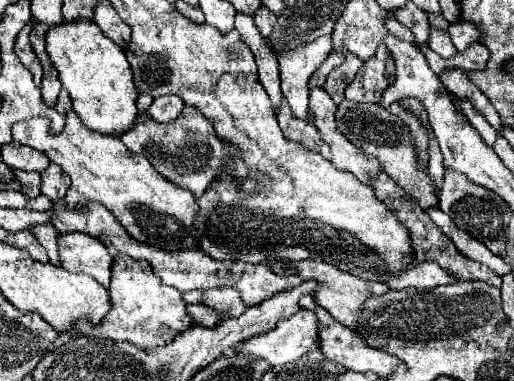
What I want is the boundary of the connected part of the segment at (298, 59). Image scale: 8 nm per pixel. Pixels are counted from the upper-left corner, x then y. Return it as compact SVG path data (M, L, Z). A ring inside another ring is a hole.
M330 36L318 38L312 44L296 48L294 52L284 52L278 56L280 62L280 82L282 94L288 100L294 114L302 120L312 120L308 110L308 78L330 54Z

